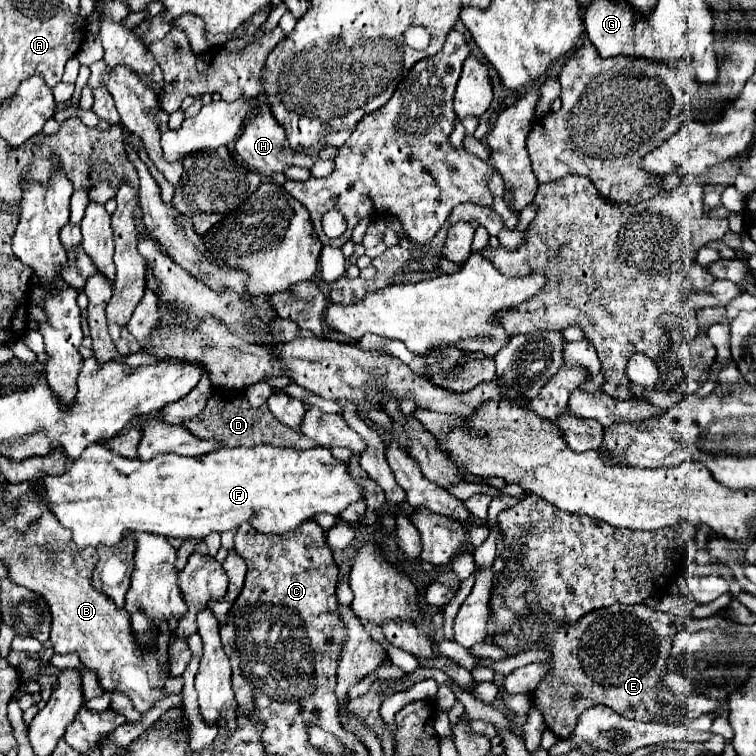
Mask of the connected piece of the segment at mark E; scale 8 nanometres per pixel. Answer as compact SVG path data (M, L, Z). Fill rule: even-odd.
M613 604L609 608L595 610L591 614L581 616L581 620L577 620L577 624L553 624L553 620L549 620L549 616L545 616L545 612L537 612L537 614L529 612L529 616L521 616L519 626L513 628L513 632L495 634L493 640L499 648L507 650L509 654L513 654L513 650L517 650L517 646L529 646L531 642L543 642L547 646L545 650L551 654L547 664L551 664L551 670L533 690L531 702L535 708L539 708L543 712L547 728L557 738L569 738L577 726L579 716L597 704L605 704L625 718L637 718L635 721L645 720L645 718L651 720L647 722L658 719L663 724L665 720L661 719L659 712L661 712L661 707L671 703L670 698L673 698L663 682L663 676L667 672L667 658L669 658L669 652L673 646L673 638L681 628L683 628L683 618L679 618L675 614L651 610L647 604L637 604L637 606ZM585 634L587 634L587 670L579 656Z

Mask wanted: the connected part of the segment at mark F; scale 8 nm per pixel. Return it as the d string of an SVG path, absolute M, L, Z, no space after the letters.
M91 444L89 448L85 448L85 452L81 454L79 460L73 460L69 470L65 470L59 476L47 476L43 480L43 490L47 492L45 496L41 496L41 504L45 508L49 508L53 512L53 516L71 530L71 538L77 544L77 548L87 548L87 546L97 546L97 544L105 544L105 546L115 546L121 538L123 532L131 532L131 530L139 530L139 532L149 532L149 534L159 534L159 536L169 536L169 538L201 538L207 536L209 532L217 530L217 532L225 532L231 528L239 528L243 522L249 522L255 530L263 532L263 534L281 534L281 532L289 532L293 528L297 528L299 524L303 524L305 520L317 516L317 514L333 514L339 516L349 504L363 500L367 496L367 490L363 486L363 478L361 476L353 476L349 470L349 464L337 460L329 448L311 448L311 450L295 450L295 448L275 448L271 444L259 444L259 446L237 446L237 448L219 448L215 452L203 454L203 456L195 456L195 458L187 458L187 456L177 456L177 454L157 454L153 460L143 462L137 458L125 458L115 454L111 448L107 448L105 444Z

